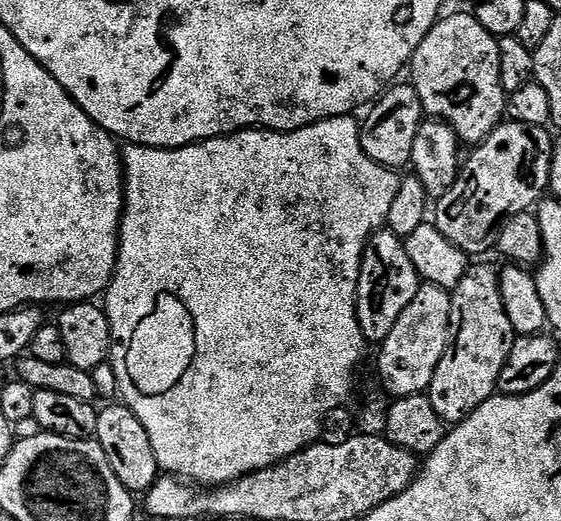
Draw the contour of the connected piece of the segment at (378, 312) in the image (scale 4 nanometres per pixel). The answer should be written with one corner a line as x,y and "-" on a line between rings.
376,232
365,243
357,283
357,321
366,341
380,342
391,334
391,326
399,322
399,314
411,306
411,298
419,294
423,279
406,252
404,241
390,232

